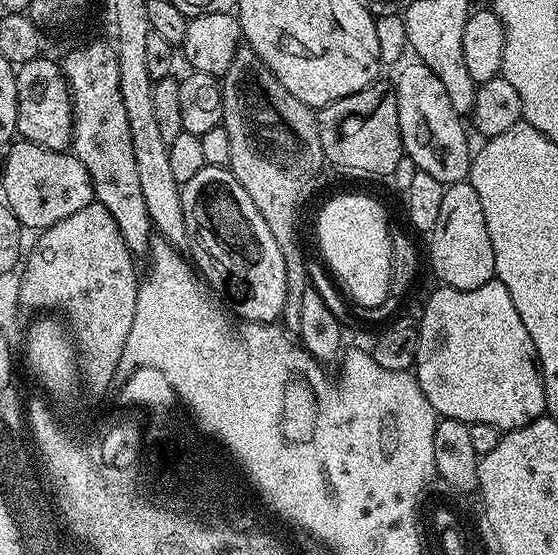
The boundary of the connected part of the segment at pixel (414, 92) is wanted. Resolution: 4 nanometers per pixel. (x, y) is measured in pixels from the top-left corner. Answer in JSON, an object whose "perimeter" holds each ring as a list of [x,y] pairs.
{"perimeter":[[[412,61],[412,62],[413,63],[407,64],[406,67],[403,68],[402,71],[398,73],[397,79],[395,78],[395,86],[393,89],[393,92],[395,93],[395,97],[397,98],[397,112],[399,113],[399,133],[401,134],[401,149],[402,149],[404,158],[406,160],[408,160],[408,162],[410,159],[410,161],[414,163],[412,166],[414,168],[416,168],[416,170],[422,171],[423,173],[431,173],[431,177],[435,177],[435,181],[439,181],[440,183],[448,185],[451,183],[466,182],[466,180],[468,180],[468,178],[469,178],[469,161],[471,158],[471,146],[469,147],[470,132],[467,130],[467,127],[466,127],[467,132],[465,132],[465,127],[463,124],[461,124],[461,123],[464,123],[463,122],[463,116],[461,114],[459,114],[459,112],[455,109],[455,105],[451,105],[451,97],[447,97],[447,89],[443,89],[443,84],[441,82],[439,82],[439,77],[435,77],[435,73],[431,73],[431,69],[427,69],[427,65],[423,65],[422,63],[420,63],[420,61]]]}

